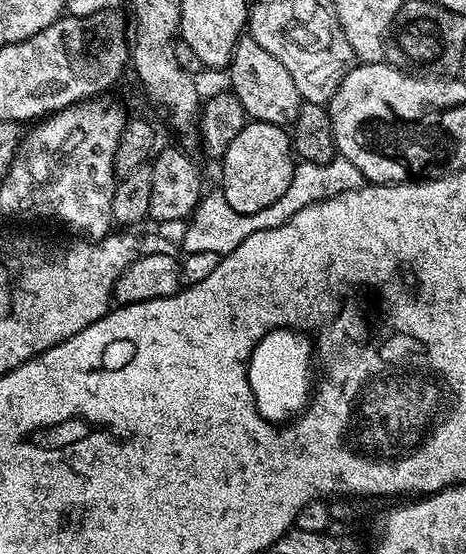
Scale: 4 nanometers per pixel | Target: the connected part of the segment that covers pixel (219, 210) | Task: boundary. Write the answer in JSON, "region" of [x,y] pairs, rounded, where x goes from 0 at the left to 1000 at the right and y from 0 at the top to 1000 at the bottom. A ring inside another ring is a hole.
{"region":[[[730,282],[712,285],[702,296],[646,292],[629,301],[629,323],[624,332],[616,332],[616,347],[607,347],[607,354],[599,354],[590,368],[536,386],[504,383],[504,375],[487,368],[472,341],[457,339],[451,350],[446,345],[433,356],[431,366],[418,374],[395,403],[397,424],[388,430],[391,453],[397,458],[418,455],[461,455],[476,462],[494,458],[498,451],[513,448],[513,440],[521,440],[521,433],[530,433],[530,426],[558,415],[590,412],[624,397],[633,383],[659,375],[670,365],[689,365],[697,357],[732,350],[738,343],[766,343],[773,336],[785,334],[785,329],[788,323],[779,318],[779,310],[770,310],[770,303],[753,296],[753,289]]]}

